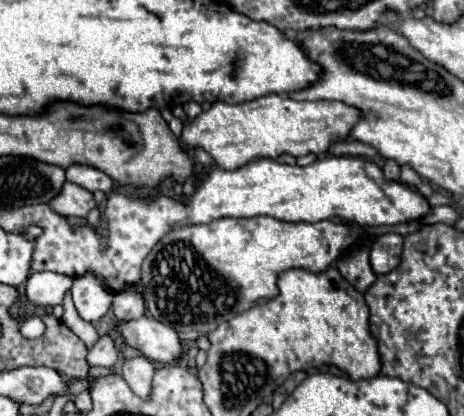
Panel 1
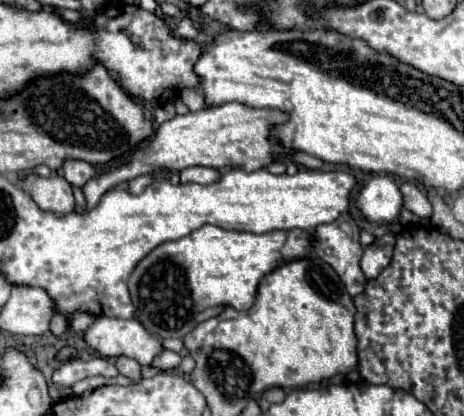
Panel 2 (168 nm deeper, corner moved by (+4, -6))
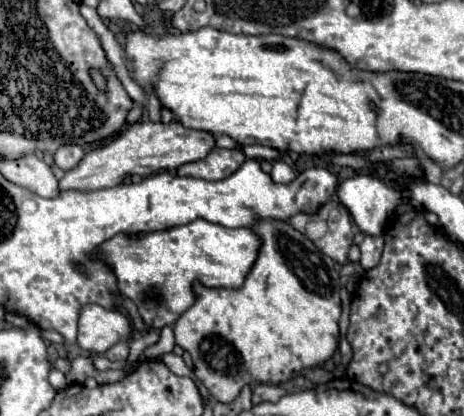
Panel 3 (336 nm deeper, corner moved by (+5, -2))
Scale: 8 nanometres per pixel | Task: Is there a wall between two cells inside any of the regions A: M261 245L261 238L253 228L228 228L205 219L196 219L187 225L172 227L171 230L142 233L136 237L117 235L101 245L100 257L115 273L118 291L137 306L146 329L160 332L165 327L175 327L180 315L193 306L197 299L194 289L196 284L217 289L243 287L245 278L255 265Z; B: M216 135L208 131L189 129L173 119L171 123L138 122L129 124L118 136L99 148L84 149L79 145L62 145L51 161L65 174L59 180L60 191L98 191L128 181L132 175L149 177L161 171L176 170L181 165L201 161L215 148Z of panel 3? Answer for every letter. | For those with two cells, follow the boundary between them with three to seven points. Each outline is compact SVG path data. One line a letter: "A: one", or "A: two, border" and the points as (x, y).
A: one
B: two, border (87, 149), (80, 161), (65, 172)

